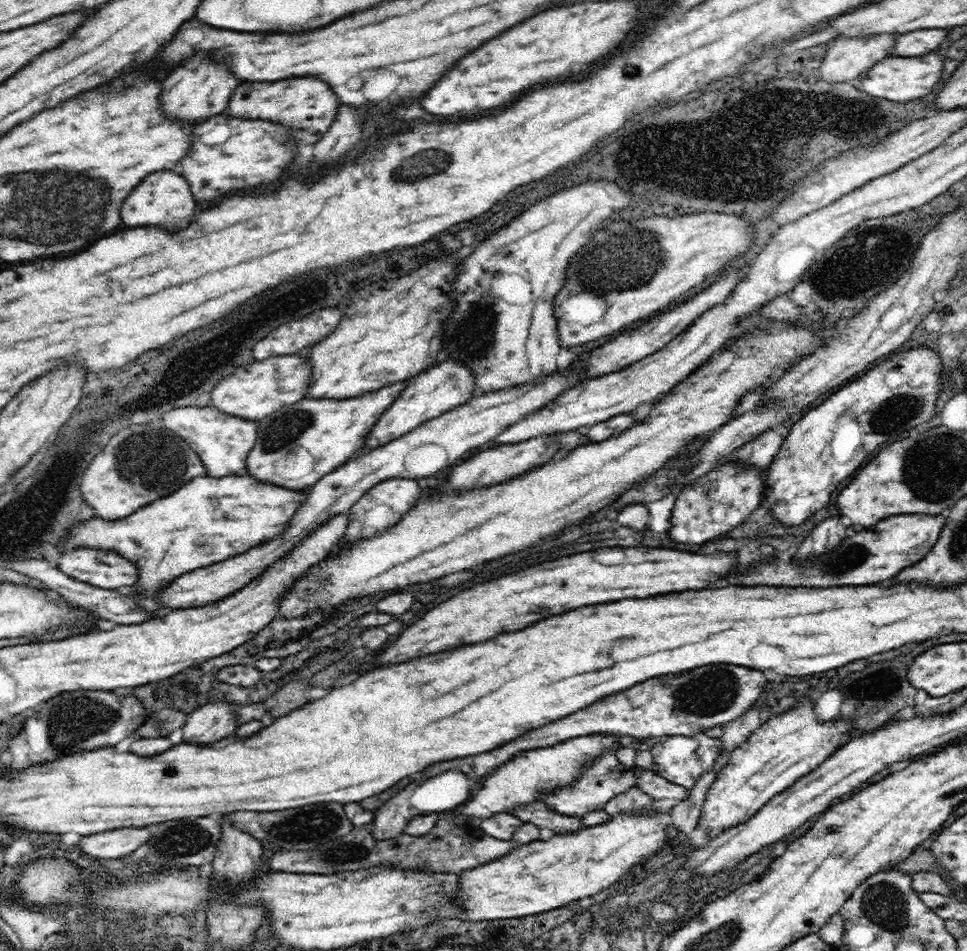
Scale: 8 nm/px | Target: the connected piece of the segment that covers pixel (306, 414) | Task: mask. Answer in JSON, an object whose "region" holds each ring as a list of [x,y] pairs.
{"region":[[[398,382],[382,390],[370,391],[370,394],[338,400],[303,398],[302,402],[286,406],[257,421],[258,440],[246,458],[250,476],[292,490],[309,490],[317,480],[360,456],[372,427],[398,398],[404,386],[406,382]]]}

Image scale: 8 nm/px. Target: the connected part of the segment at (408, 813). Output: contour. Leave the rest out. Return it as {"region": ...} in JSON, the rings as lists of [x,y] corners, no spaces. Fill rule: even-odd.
{"region":[[[414,780],[408,784],[402,792],[398,792],[394,798],[376,807],[374,820],[370,831],[376,840],[388,840],[396,838],[405,832],[405,828],[414,818],[414,808],[410,803],[410,797],[414,790],[422,784],[422,780]]]}

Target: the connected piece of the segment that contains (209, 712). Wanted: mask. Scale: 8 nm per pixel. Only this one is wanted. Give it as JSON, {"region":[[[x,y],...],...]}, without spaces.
{"region":[[[225,700],[200,706],[190,714],[186,726],[181,730],[184,742],[210,744],[222,740],[224,736],[230,736],[238,728],[238,707],[236,704],[228,704]]]}

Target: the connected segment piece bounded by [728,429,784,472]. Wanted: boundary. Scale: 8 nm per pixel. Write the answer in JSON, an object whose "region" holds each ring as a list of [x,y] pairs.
{"region":[[[773,429],[766,430],[766,432],[762,432],[762,436],[748,442],[744,448],[740,448],[736,452],[736,456],[730,456],[728,460],[742,462],[746,466],[750,464],[750,466],[756,466],[756,468],[766,472],[766,468],[774,462],[774,457],[780,450],[782,440],[784,438],[780,434],[776,434]]]}

